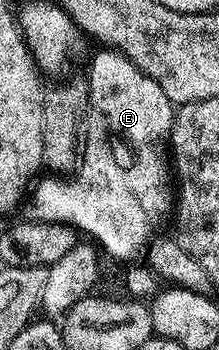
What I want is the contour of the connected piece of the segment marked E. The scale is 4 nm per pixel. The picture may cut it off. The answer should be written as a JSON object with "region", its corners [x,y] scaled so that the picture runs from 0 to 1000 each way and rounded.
{"region":[[[461,134],[447,143],[397,200],[406,337],[388,346],[379,434],[365,440],[361,469],[329,500],[192,503],[146,531],[110,577],[110,617],[142,631],[329,643],[384,674],[393,666],[406,674],[393,680],[438,691],[475,720],[484,711],[507,731],[607,734],[626,720],[630,731],[676,703],[731,657],[717,651],[767,620],[776,629],[799,597],[799,551],[785,537],[772,543],[772,506],[781,517],[772,380],[790,369],[799,303],[763,283],[763,271],[744,271],[744,249],[726,249],[708,226],[635,203],[635,191],[616,191],[616,180],[598,180],[598,169],[566,151],[502,134]]]}

